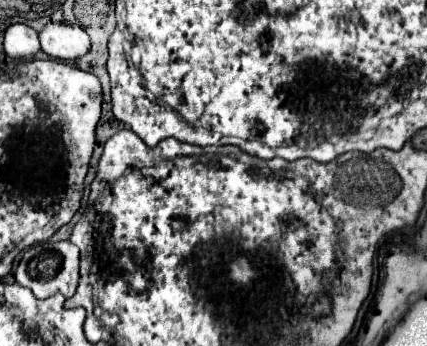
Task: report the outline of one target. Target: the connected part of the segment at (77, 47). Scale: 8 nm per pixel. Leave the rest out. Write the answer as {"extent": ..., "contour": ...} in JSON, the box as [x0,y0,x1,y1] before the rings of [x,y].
{"extent":[38,23,90,61],"contour":[[[48,23],[38,33],[40,49],[54,59],[74,61],[88,53],[90,39],[86,31],[76,23]]]}

